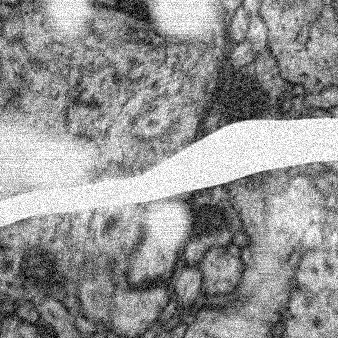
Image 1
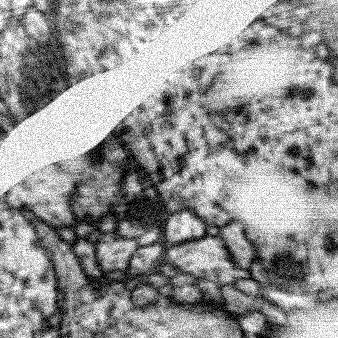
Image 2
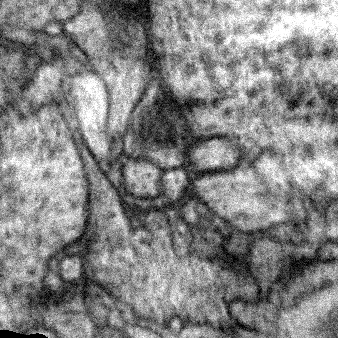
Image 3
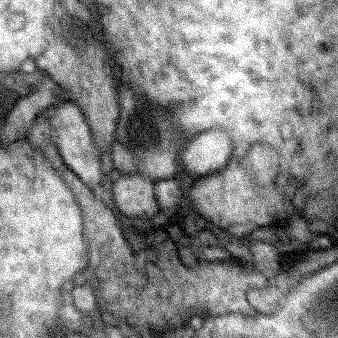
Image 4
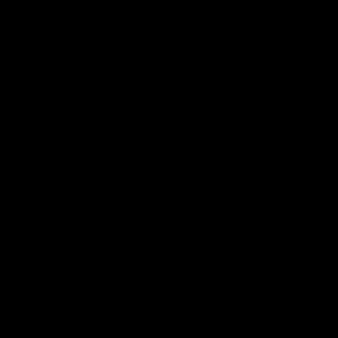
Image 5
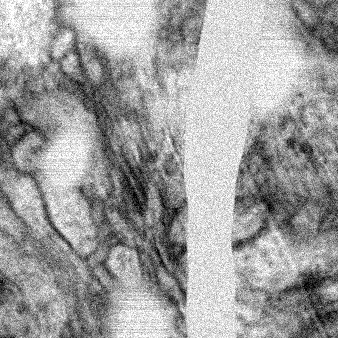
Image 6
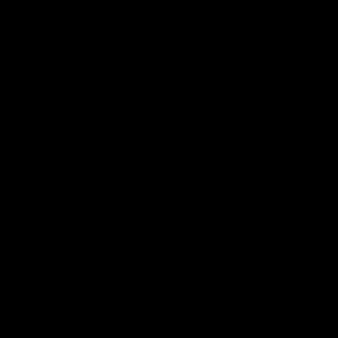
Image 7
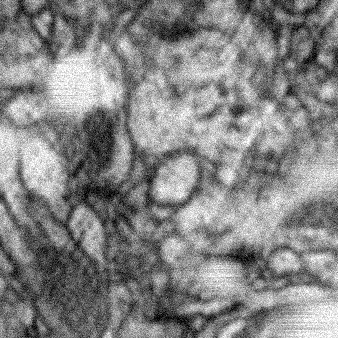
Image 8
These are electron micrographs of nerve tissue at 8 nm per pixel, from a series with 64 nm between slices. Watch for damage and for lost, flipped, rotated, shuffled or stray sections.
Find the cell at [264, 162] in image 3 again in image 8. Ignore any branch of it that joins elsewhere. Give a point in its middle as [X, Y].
[237, 166]

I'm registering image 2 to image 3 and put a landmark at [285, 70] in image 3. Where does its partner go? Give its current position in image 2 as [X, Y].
[228, 130]

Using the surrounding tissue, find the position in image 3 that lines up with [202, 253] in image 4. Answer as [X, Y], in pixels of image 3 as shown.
[194, 246]

